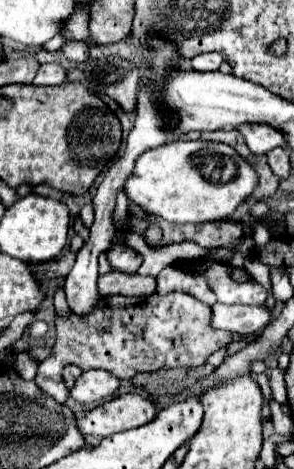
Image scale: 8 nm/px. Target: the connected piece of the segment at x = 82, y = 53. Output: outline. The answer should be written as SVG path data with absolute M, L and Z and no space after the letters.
M67 42L65 46L63 46L63 50L65 50L65 56L69 58L69 60L73 60L73 62L85 62L87 58L89 58L89 48L85 50L83 46L81 46L81 42L79 44L73 44L73 42Z

